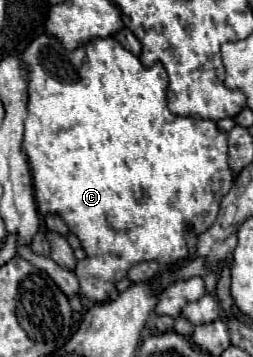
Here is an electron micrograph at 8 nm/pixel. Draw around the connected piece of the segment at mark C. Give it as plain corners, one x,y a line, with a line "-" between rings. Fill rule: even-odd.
43,34
39,38
35,38
25,50
23,50
23,62
27,62
27,70
31,70
31,74
27,74
27,84
29,84
29,100
27,100
27,118
25,118
25,134
23,134
23,150
27,154
29,160
29,168
33,174
33,190
35,190
35,202
37,202
37,210
41,216
45,214
59,214
65,224
69,226
69,230
75,232
75,236
81,240
87,258
79,262
79,266
75,268
77,278
81,280
81,294
93,302
105,302
109,300
109,294
115,290
115,282
125,278
127,270
141,262
141,260
157,260
157,262
165,262
165,264
175,264
183,258
187,258
187,242
185,242
185,228
189,224
193,224
195,232
201,234
205,232
217,218
219,212
219,202
223,196
223,184
225,188
231,186
235,174
229,170
227,164
227,134
221,132
217,128
215,122
211,120
193,120
193,118
185,118
185,116
177,116
173,112
169,112
167,108
167,72
161,64
155,64
151,68
143,66
141,60
137,56
133,56
129,50
125,50
113,36
109,38
93,38
87,44
75,48
75,50
65,50
63,44
51,36
51,34

